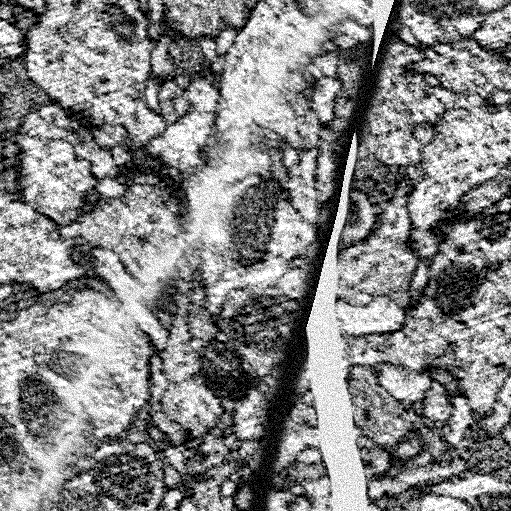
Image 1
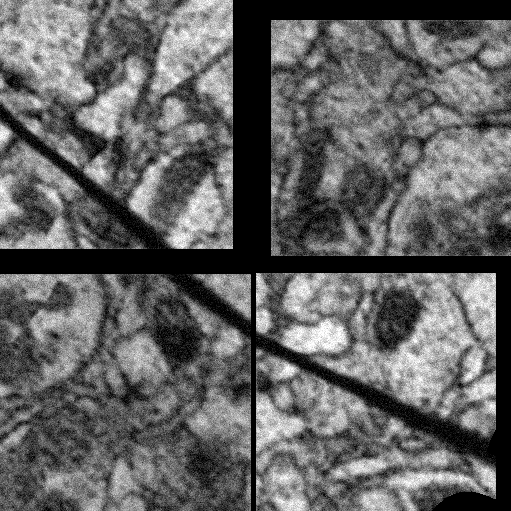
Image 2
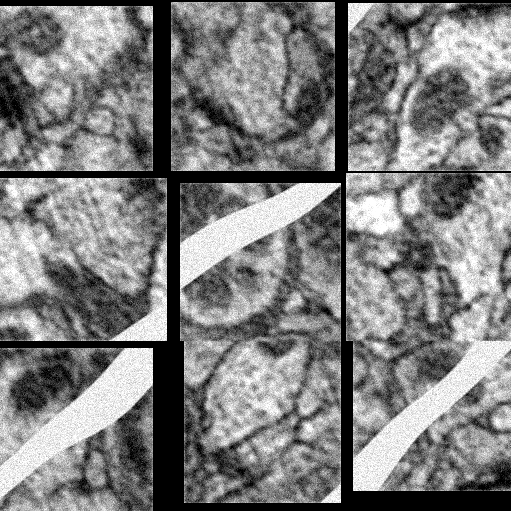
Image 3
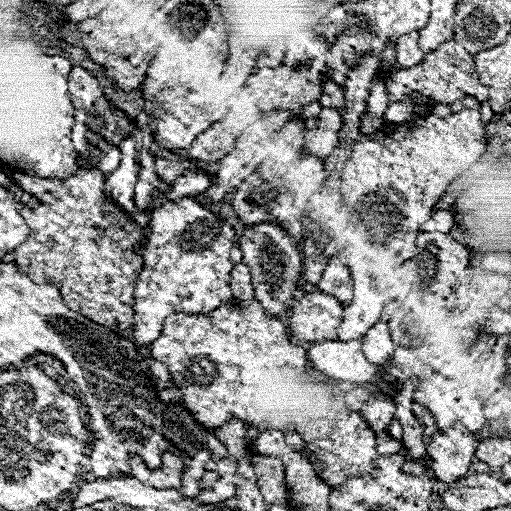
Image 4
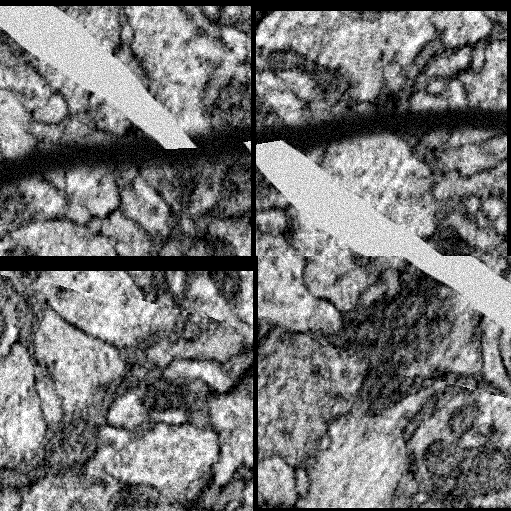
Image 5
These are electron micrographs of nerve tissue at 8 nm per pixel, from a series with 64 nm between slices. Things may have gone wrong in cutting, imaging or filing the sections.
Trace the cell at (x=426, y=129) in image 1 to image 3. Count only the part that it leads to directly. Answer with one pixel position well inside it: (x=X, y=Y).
(x=416, y=40)

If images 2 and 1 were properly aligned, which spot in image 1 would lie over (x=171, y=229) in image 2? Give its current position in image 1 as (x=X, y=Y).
(x=261, y=255)

